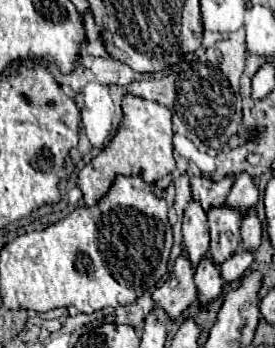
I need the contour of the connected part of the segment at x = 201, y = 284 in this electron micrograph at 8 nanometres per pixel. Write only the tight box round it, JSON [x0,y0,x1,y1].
[195,255,223,303]

